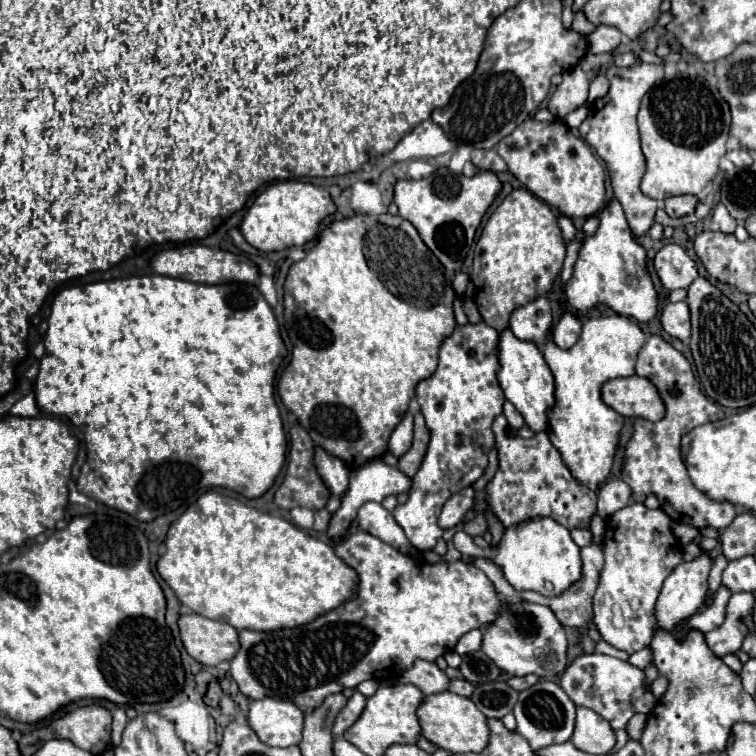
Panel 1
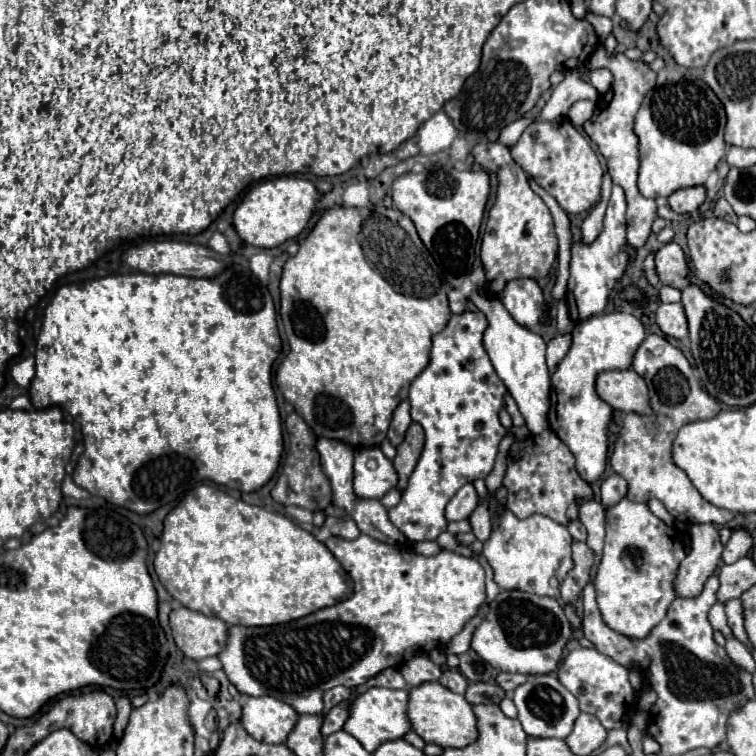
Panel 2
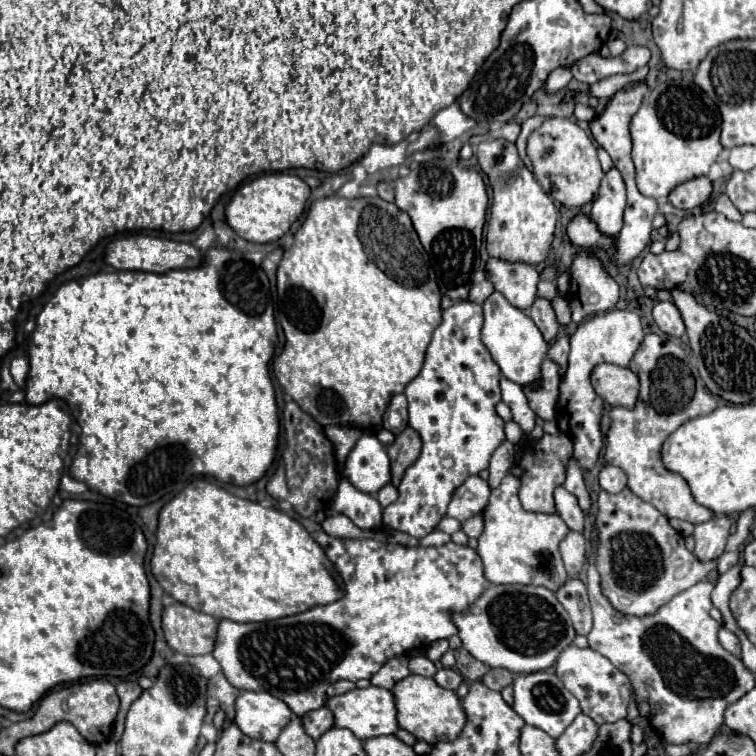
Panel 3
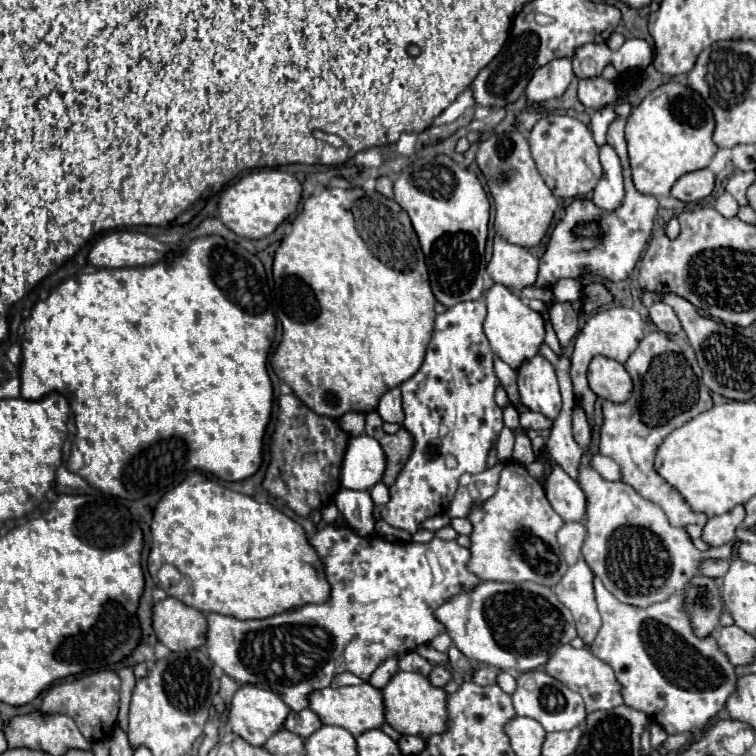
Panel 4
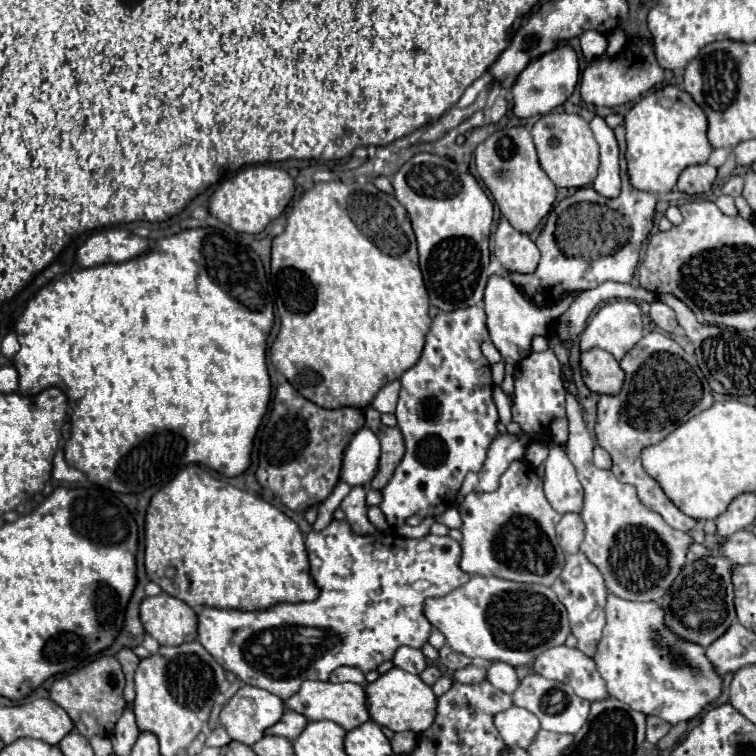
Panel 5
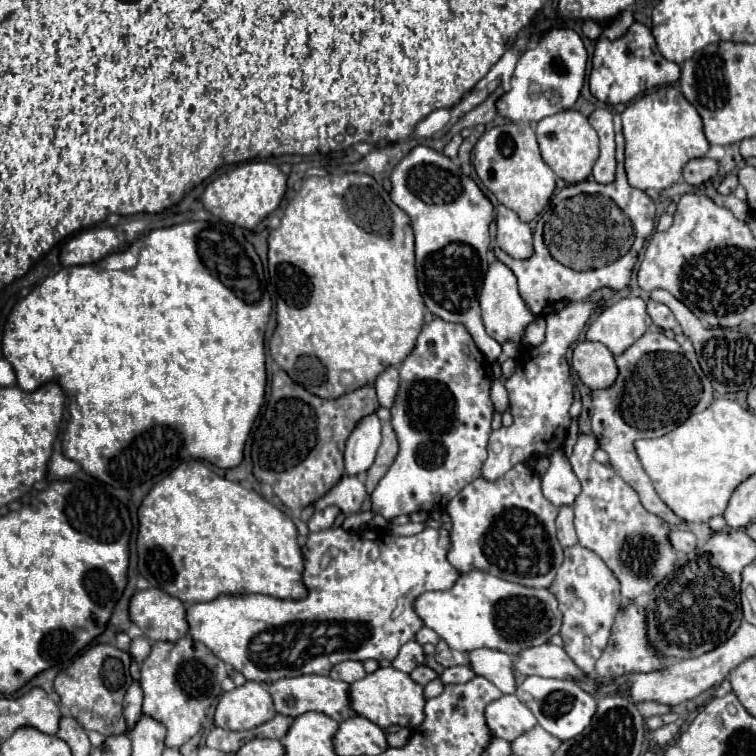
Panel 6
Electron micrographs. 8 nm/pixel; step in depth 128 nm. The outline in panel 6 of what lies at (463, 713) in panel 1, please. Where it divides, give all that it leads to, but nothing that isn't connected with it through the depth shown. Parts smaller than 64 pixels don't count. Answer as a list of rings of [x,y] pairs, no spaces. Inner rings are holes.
[[[378,668],[372,674],[366,674],[366,678],[356,680],[350,684],[350,708],[386,730],[392,724],[400,724],[406,728],[416,728],[424,720],[424,702],[422,686],[416,684],[408,674],[396,670],[396,668]]]

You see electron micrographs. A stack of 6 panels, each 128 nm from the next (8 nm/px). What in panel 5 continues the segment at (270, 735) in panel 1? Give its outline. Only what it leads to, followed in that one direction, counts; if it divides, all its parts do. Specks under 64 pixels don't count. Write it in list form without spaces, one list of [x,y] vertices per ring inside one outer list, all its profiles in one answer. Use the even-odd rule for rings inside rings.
[[[244,684],[222,708],[220,724],[232,740],[252,746],[284,714],[284,702],[268,690]]]

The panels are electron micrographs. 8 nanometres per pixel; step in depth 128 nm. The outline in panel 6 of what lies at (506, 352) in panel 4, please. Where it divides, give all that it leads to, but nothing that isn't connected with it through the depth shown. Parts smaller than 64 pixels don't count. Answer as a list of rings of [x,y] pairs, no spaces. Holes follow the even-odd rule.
[[[494,260],[486,272],[482,294],[480,294],[480,308],[482,308],[482,320],[488,336],[492,336],[500,344],[506,340],[520,340],[524,328],[528,326],[528,320],[534,320],[532,312],[528,312],[528,306],[518,294],[518,280],[514,272],[500,260]]]

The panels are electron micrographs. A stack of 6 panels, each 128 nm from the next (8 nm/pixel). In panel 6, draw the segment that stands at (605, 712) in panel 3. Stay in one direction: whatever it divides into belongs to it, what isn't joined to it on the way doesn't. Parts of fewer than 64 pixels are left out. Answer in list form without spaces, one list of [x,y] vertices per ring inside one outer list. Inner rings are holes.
[[[550,642],[542,646],[532,646],[522,650],[514,656],[514,670],[522,676],[544,676],[544,678],[560,678],[566,680],[568,676],[582,676],[580,668],[572,664],[564,648],[554,646]]]

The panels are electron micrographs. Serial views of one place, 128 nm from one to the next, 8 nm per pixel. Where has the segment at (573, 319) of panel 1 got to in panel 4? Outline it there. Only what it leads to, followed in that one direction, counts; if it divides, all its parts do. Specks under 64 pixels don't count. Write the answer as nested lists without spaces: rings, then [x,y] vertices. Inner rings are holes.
[[[540,354],[518,368],[520,406],[530,412],[540,412],[552,420],[558,418],[562,408],[560,388],[554,366]]]

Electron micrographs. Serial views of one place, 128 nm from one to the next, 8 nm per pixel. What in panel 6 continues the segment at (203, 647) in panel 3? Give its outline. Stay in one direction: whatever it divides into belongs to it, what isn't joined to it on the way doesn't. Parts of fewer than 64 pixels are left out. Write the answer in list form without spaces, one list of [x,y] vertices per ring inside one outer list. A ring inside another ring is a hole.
[[[158,588],[138,590],[130,598],[130,620],[144,632],[152,642],[168,640],[176,642],[188,634],[186,606],[174,596]]]

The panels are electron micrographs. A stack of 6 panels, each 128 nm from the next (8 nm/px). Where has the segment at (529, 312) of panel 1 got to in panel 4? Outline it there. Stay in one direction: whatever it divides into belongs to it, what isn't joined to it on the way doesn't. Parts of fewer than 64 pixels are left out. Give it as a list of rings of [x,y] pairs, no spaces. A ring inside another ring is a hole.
[[[496,234],[494,254],[488,264],[488,274],[494,282],[520,290],[536,282],[538,258],[532,254],[532,250],[512,244],[500,234]]]

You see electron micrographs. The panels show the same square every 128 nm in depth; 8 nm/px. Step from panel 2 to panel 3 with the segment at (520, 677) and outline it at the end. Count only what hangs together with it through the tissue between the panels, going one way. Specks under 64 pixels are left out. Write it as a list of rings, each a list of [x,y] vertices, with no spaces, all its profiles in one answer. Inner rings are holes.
[[[490,668],[490,670],[484,674],[482,682],[484,682],[488,688],[492,688],[492,690],[502,690],[504,686],[512,684],[512,672],[510,672],[510,670],[504,670],[504,668]]]

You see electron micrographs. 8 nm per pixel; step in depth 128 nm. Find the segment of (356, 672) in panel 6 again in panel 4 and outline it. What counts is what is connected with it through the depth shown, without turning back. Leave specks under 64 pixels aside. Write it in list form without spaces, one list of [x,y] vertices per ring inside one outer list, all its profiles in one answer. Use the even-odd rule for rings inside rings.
[[[342,672],[342,674],[336,674],[334,680],[332,680],[334,686],[350,686],[350,684],[362,684],[362,680],[350,672]]]

